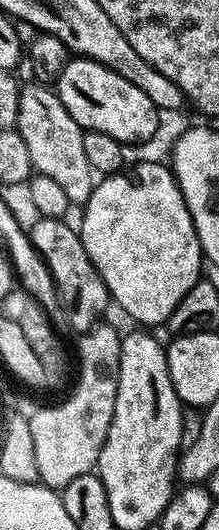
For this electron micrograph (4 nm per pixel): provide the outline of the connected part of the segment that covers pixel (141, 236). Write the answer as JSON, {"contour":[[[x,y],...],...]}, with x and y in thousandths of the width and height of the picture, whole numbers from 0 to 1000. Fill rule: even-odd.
{"contour":[[[626,309],[607,317],[607,325],[575,323],[566,328],[498,328],[475,334],[479,340],[429,353],[411,374],[379,387],[388,402],[370,408],[370,430],[361,428],[361,451],[370,455],[370,474],[388,479],[388,489],[406,492],[429,513],[443,515],[466,536],[479,538],[479,549],[498,553],[511,572],[539,574],[580,594],[607,604],[630,604],[630,613],[699,615],[680,611],[749,613],[767,606],[781,585],[799,585],[799,577],[817,577],[817,570],[836,562],[836,555],[854,555],[854,547],[872,547],[872,540],[890,540],[890,532],[922,526],[918,498],[927,500],[927,477],[918,458],[900,447],[900,436],[881,425],[872,404],[854,396],[854,381],[826,364],[826,353],[808,347],[808,336],[790,330],[767,315],[753,317],[735,309]]]}

